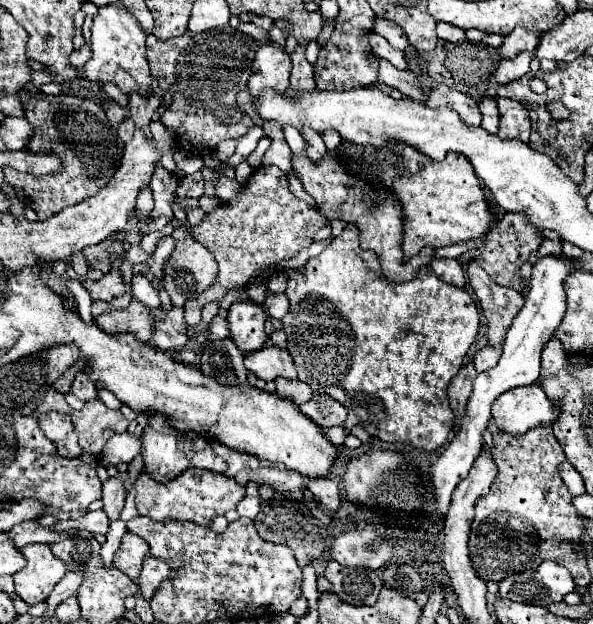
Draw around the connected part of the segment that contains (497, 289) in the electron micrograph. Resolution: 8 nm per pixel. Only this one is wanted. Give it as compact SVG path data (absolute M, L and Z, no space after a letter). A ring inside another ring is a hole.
M470 263L466 267L466 275L488 321L488 331L486 331L488 345L492 347L500 345L504 341L506 331L512 325L512 319L522 309L524 297L514 289L506 289L494 283L488 277L488 273L482 271L476 263Z

